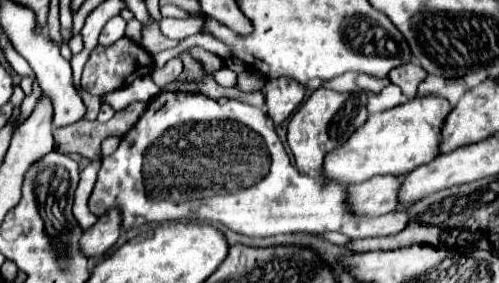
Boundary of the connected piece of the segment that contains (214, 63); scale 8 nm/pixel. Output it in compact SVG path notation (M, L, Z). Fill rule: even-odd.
M194 47L190 53L192 53L192 57L196 57L198 61L202 61L202 63L204 63L206 71L216 71L216 69L220 69L220 67L222 67L220 57L218 57L218 55L214 55L214 53L208 53L208 51L200 49L200 47Z

